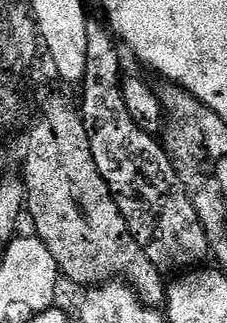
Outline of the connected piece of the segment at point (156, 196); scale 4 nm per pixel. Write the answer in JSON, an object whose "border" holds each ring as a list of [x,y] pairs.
{"border":[[[99,20],[86,21],[88,66],[84,66],[80,99],[82,121],[90,134],[96,170],[100,170],[100,178],[108,182],[108,190],[112,190],[112,198],[116,198],[116,206],[120,206],[120,214],[124,214],[132,238],[136,238],[140,250],[148,254],[163,274],[182,274],[197,269],[205,265],[206,256],[208,260],[211,255],[208,234],[159,137],[140,130],[132,114],[128,114],[122,89],[124,71],[122,56],[118,53],[120,44],[113,31]]]}

